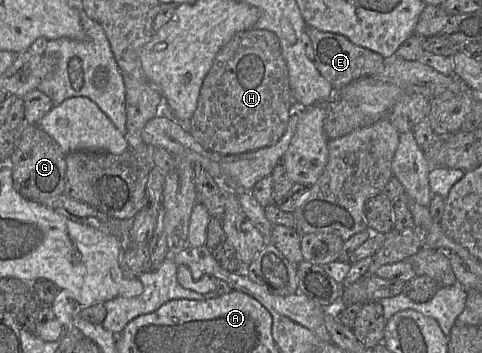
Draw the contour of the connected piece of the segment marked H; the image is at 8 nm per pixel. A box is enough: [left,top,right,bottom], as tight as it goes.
[183,29,294,156]

